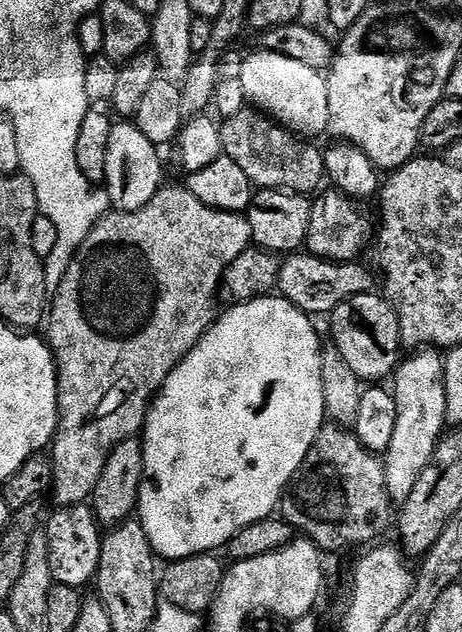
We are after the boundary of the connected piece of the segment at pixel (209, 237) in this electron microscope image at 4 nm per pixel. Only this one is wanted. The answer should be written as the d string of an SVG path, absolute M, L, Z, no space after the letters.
M181 185L162 186L157 195L151 197L151 201L138 211L106 213L91 229L81 248L73 254L71 265L59 289L52 296L51 306L47 311L47 327L49 323L47 342L53 350L53 360L57 362L57 433L51 444L53 460L51 499L54 499L57 507L73 507L77 503L85 503L92 496L99 481L99 473L103 473L103 465L107 465L107 457L113 452L115 445L136 436L144 428L145 416L149 414L149 404L153 402L157 392L167 381L167 377L176 369L178 363L185 360L187 353L191 353L193 346L213 326L215 312L218 310L216 307L219 307L221 279L225 276L227 265L231 265L231 261L235 261L235 257L239 257L239 253L243 253L252 243L251 225L244 214L209 208Z

